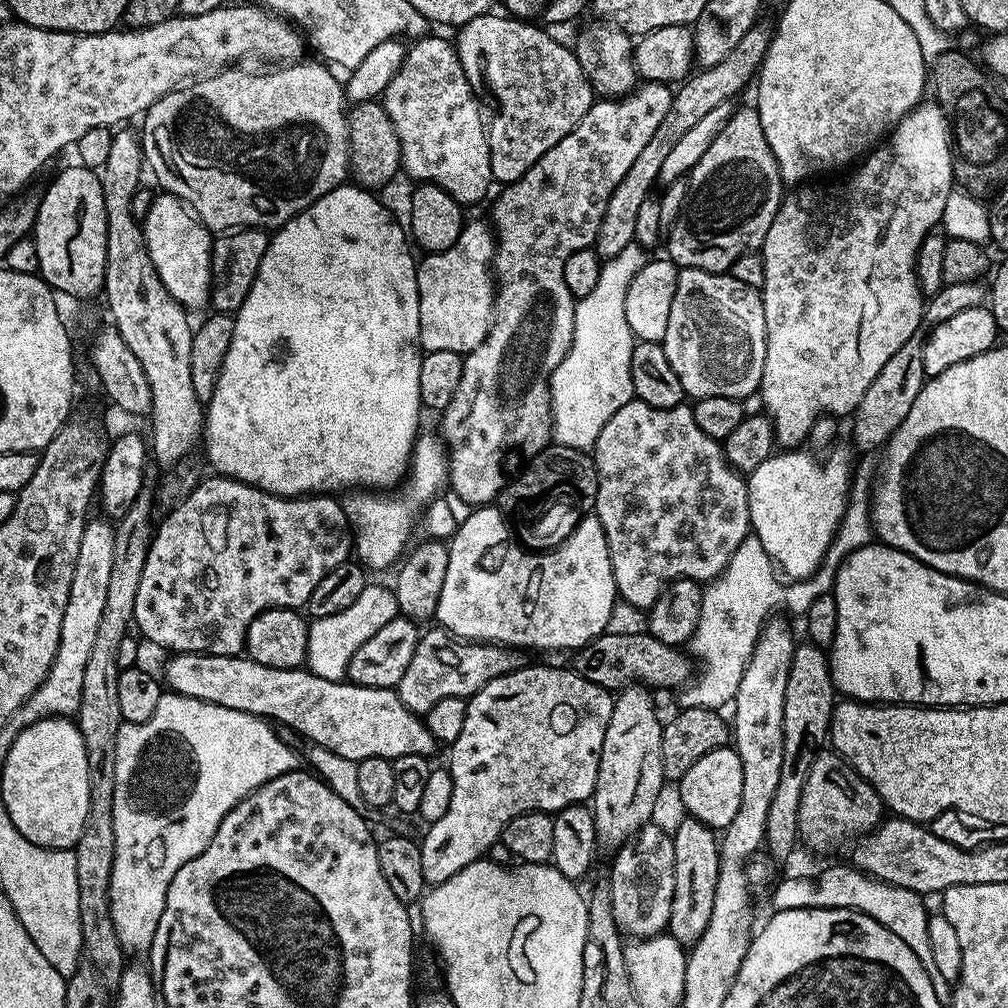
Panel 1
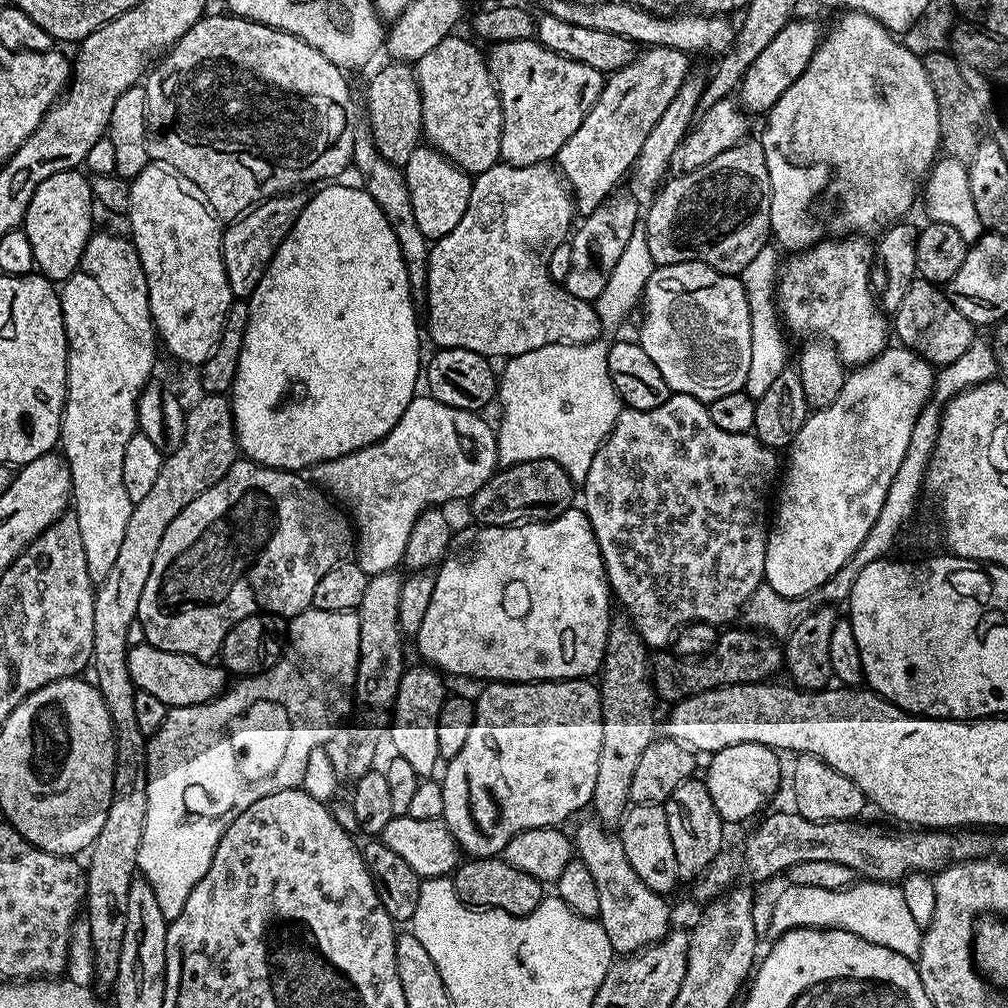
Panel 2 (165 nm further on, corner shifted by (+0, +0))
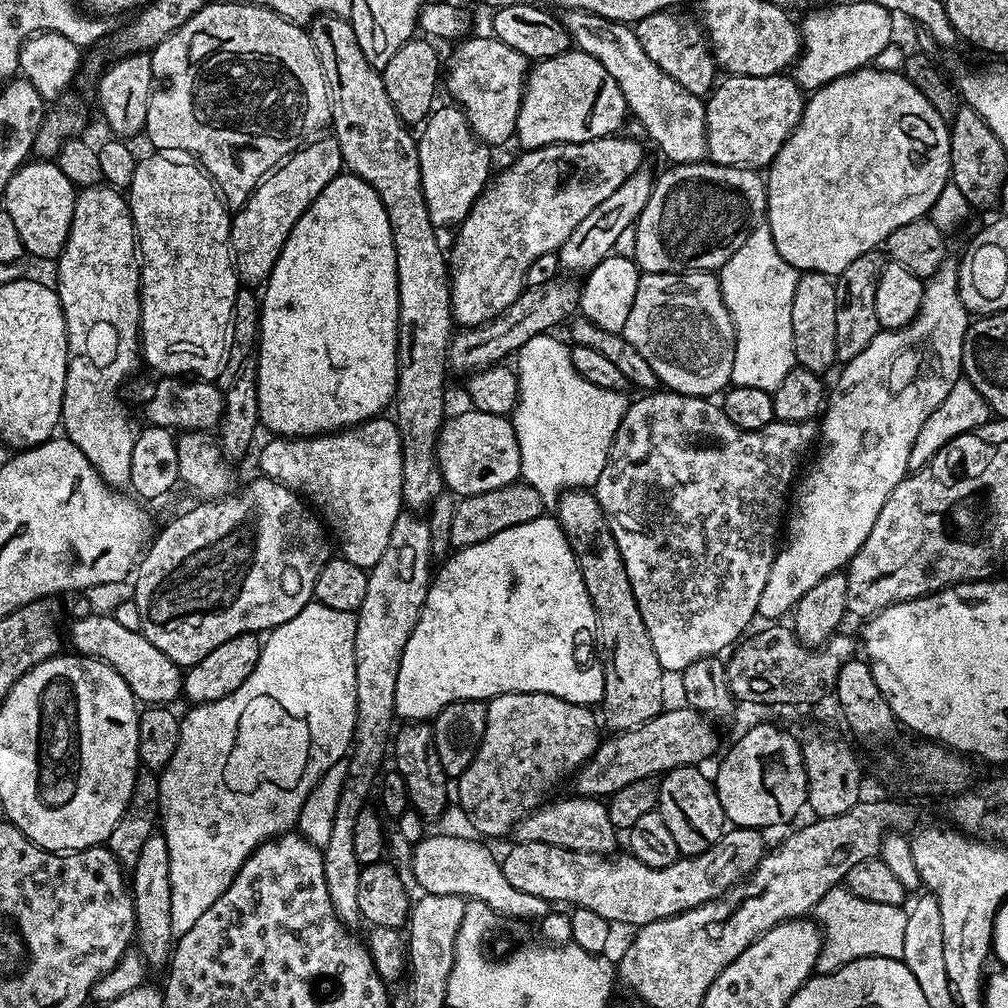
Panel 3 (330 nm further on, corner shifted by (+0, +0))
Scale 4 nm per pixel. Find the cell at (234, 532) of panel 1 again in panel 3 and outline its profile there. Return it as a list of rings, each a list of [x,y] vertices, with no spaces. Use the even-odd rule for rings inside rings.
[[[260,474],[257,480],[252,480],[244,489],[233,491],[231,494],[219,497],[215,500],[204,500],[196,502],[189,512],[184,512],[181,516],[176,516],[160,533],[155,533],[154,539],[147,545],[142,559],[134,572],[134,581],[136,580],[136,593],[134,599],[138,606],[138,614],[142,614],[142,626],[140,631],[166,658],[181,666],[191,666],[202,662],[210,650],[215,650],[222,646],[222,642],[230,642],[230,638],[238,638],[238,634],[255,632],[257,634],[267,633],[269,630],[278,627],[282,622],[290,622],[294,614],[298,614],[305,606],[313,603],[316,594],[316,583],[318,574],[322,574],[322,566],[333,559],[334,548],[330,542],[330,532],[325,522],[309,505],[305,497],[300,493],[292,491],[279,480],[272,480],[270,477]]]

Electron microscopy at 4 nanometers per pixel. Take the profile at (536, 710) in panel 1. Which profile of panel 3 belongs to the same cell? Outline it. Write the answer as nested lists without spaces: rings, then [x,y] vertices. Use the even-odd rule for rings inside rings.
[[[511,692],[495,696],[487,701],[487,706],[486,734],[482,734],[482,746],[474,762],[466,766],[466,770],[454,784],[455,799],[481,837],[504,836],[507,832],[509,835],[526,813],[545,803],[546,797],[552,794],[547,792],[554,791],[568,775],[569,779],[573,773],[584,767],[584,763],[596,752],[602,739],[597,713],[595,716],[591,707],[566,702],[550,694]]]

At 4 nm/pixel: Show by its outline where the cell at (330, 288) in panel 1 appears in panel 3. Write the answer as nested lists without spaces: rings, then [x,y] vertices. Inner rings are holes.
[[[341,174],[331,180],[326,186],[326,190],[322,190],[322,194],[318,194],[318,198],[314,198],[314,202],[306,210],[306,214],[302,214],[302,218],[298,218],[298,222],[294,226],[294,230],[290,230],[290,238],[286,238],[286,246],[282,246],[282,254],[278,254],[278,262],[274,262],[274,270],[270,274],[267,284],[262,288],[262,299],[260,301],[260,334],[258,337],[258,347],[254,352],[254,364],[256,360],[256,369],[254,375],[256,377],[256,389],[258,390],[258,414],[260,415],[260,424],[268,427],[270,433],[277,437],[315,437],[324,433],[339,432],[345,428],[351,428],[358,424],[363,424],[365,420],[375,420],[381,415],[380,412],[384,407],[393,403],[396,395],[396,379],[398,378],[398,274],[396,273],[396,263],[394,262],[394,238],[390,234],[390,222],[386,218],[386,210],[382,206],[382,202],[378,198],[378,194],[366,182],[362,182],[362,178],[351,174]]]

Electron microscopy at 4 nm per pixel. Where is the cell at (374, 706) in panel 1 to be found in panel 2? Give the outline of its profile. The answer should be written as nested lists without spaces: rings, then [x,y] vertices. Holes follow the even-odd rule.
[[[150,643],[129,648],[128,665],[130,666],[132,685],[141,692],[154,694],[154,698],[159,698],[169,708],[210,702],[225,691],[230,680],[229,673],[215,663],[170,650],[162,650]]]

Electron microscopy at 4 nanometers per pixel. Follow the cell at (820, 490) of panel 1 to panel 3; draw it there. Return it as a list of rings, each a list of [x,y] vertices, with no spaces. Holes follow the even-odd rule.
[[[949,258],[942,262],[942,266],[938,266],[936,273],[928,277],[924,285],[922,306],[915,318],[904,328],[879,332],[874,338],[874,342],[870,342],[870,346],[866,346],[866,350],[862,350],[862,354],[858,354],[858,358],[854,358],[849,364],[843,365],[839,369],[841,371],[840,377],[837,378],[833,388],[831,385],[830,395],[822,409],[822,419],[818,424],[818,436],[822,441],[819,445],[819,448],[821,447],[820,460],[814,461],[808,476],[801,475],[795,485],[794,495],[790,500],[790,515],[786,520],[786,539],[770,566],[770,578],[766,582],[766,587],[762,589],[762,598],[758,598],[758,613],[761,617],[765,616],[768,619],[765,621],[776,622],[779,621],[776,620],[779,616],[785,615],[784,617],[787,617],[795,609],[802,594],[806,594],[806,590],[818,586],[818,582],[822,582],[822,578],[841,571],[852,561],[854,554],[858,554],[862,542],[866,542],[866,538],[870,538],[870,530],[874,530],[874,522],[878,522],[878,514],[882,514],[882,506],[886,506],[886,498],[890,498],[894,489],[904,481],[905,476],[909,475],[910,446],[914,446],[914,438],[918,438],[918,430],[922,430],[922,422],[926,422],[926,418],[930,418],[930,414],[934,414],[934,410],[942,402],[942,398],[946,398],[946,394],[950,394],[954,382],[958,382],[962,378],[962,350],[964,349],[964,335],[969,323],[970,314],[965,310],[958,290],[958,264],[955,259]]]

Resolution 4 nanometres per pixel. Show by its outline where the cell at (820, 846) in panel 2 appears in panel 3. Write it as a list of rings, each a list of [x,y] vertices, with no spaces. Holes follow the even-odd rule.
[[[732,826],[718,838],[718,842],[714,842],[714,846],[710,846],[710,850],[700,852],[697,856],[685,856],[665,868],[646,866],[631,854],[616,856],[617,854],[599,852],[575,852],[546,842],[513,843],[512,849],[502,856],[502,863],[506,881],[510,882],[514,889],[520,890],[522,894],[537,895],[538,898],[546,899],[549,902],[561,900],[560,904],[564,906],[594,910],[594,914],[602,914],[602,918],[606,918],[616,926],[619,924],[639,926],[658,922],[662,918],[677,916],[700,904],[717,900],[729,888],[747,880],[750,873],[758,866],[758,862],[764,857],[766,851],[764,836],[765,833],[759,828]]]

